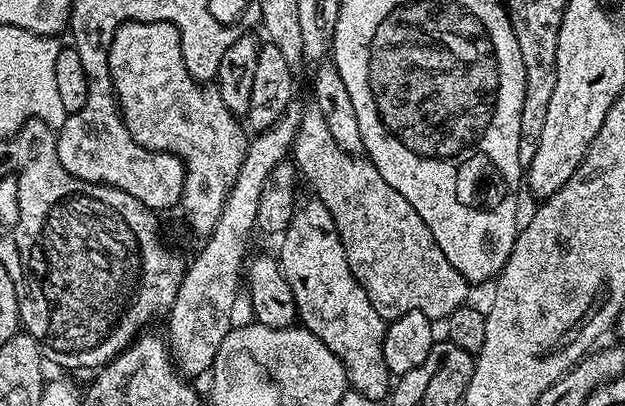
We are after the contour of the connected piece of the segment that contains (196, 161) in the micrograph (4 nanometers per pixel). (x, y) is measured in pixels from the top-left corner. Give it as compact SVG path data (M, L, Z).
M168 20L126 21L114 34L108 57L110 78L126 130L130 130L138 146L155 152L169 152L184 163L184 185L179 207L184 208L189 226L200 238L206 238L214 230L222 208L226 206L231 187L238 178L238 170L242 170L242 160L249 141L249 137L244 136L245 125L226 108L226 102L214 86L205 86L190 74L190 70L186 70L180 35Z

